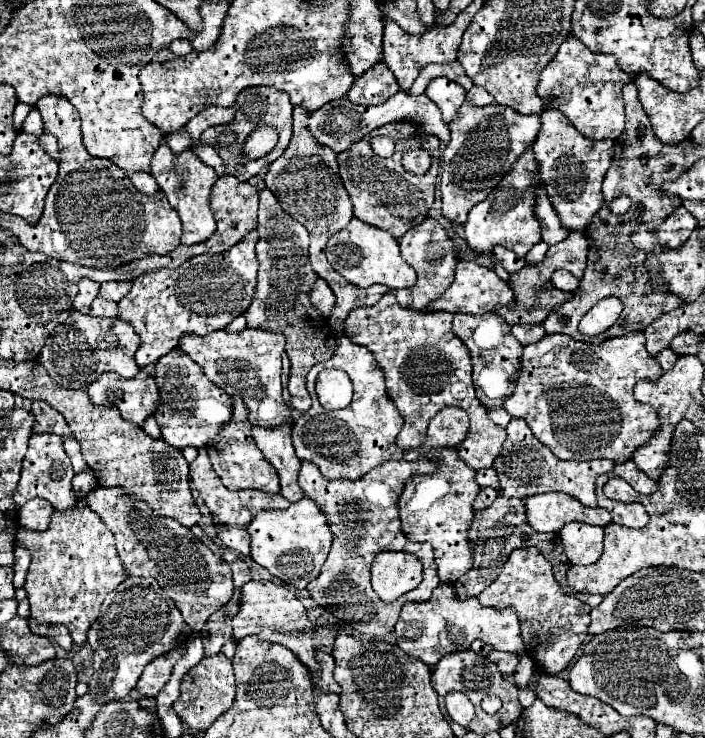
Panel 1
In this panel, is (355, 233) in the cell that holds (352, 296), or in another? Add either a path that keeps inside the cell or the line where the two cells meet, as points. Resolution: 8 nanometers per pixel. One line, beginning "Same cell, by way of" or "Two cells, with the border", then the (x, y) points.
Two cells, with the border (327, 256), (328, 262), (333, 266), (333, 269), (340, 273), (349, 283), (360, 288), (369, 288), (376, 284), (381, 285)

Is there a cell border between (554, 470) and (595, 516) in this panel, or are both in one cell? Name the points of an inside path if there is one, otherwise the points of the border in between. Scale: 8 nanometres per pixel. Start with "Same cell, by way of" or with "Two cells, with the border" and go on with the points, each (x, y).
Two cells, with the border (538, 494), (566, 493), (568, 496), (580, 501), (580, 504), (585, 505), (585, 507), (593, 508), (598, 506)

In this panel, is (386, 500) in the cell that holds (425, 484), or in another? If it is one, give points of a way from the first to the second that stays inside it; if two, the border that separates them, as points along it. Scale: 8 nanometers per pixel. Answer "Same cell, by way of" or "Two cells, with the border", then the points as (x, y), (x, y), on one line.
Two cells, with the border (423, 458), (424, 460), (434, 461), (436, 469), (432, 473), (413, 475), (403, 485), (403, 490), (397, 503), (401, 524)

